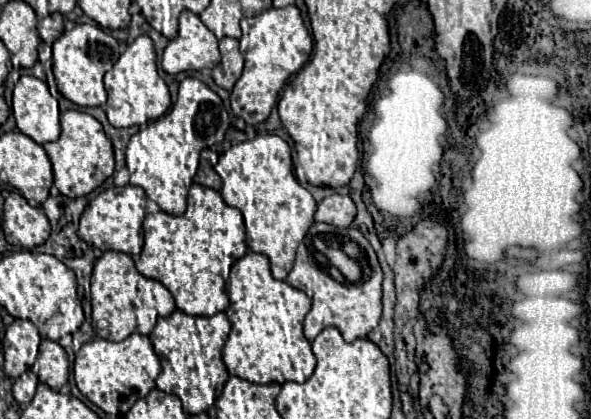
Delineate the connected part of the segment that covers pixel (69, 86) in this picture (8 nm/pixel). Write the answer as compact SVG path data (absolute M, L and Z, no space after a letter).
M88 23L74 25L70 31L64 31L62 37L56 39L52 45L52 63L54 63L52 69L58 91L80 107L104 105L106 97L104 97L102 77L118 57L120 57L120 47L112 35L104 33L96 25L88 25Z

